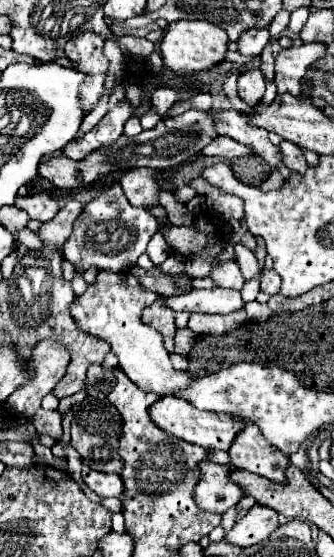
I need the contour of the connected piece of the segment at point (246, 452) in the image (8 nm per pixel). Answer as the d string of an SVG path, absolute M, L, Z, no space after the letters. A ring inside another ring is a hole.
M239 416L233 418L243 422L243 430L235 436L231 448L227 450L231 456L231 464L241 470L267 476L269 480L283 482L289 458L285 458L285 454L277 452L275 448L269 448L269 444L265 444L261 432L257 432L257 426L253 422L243 420Z

